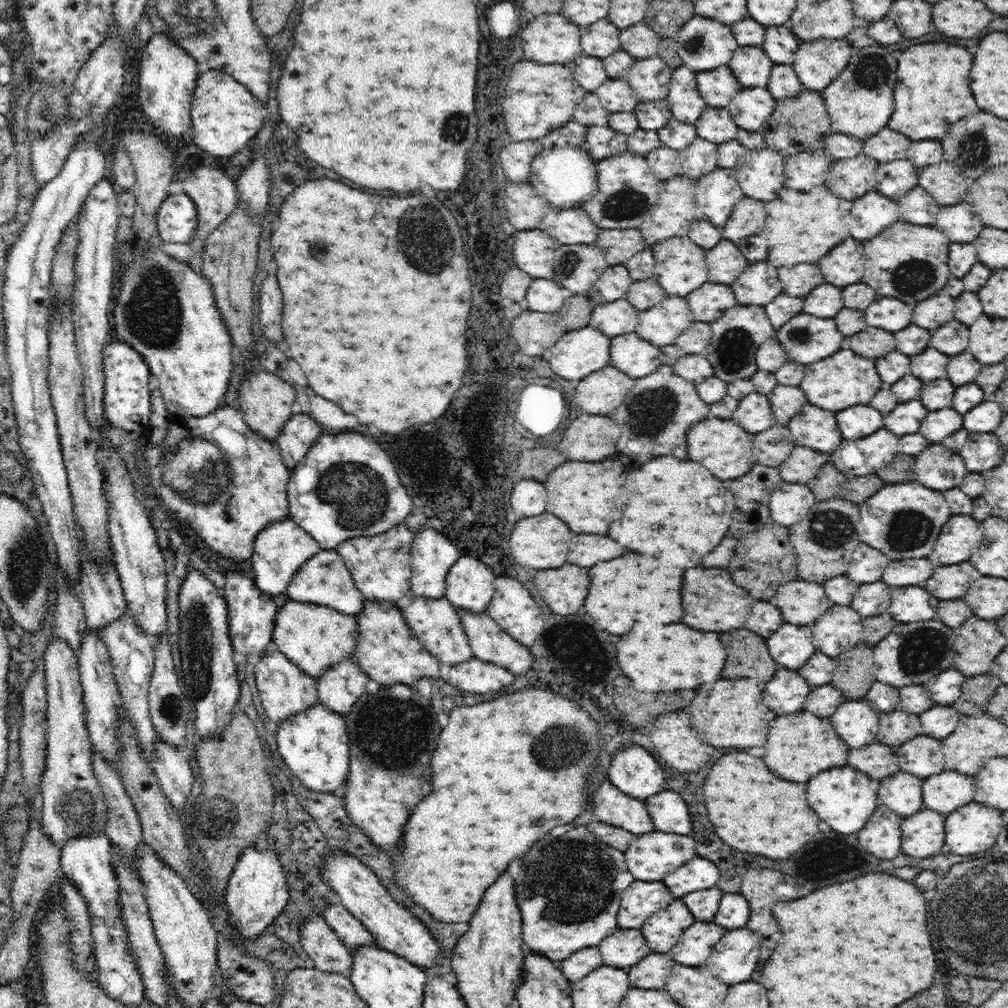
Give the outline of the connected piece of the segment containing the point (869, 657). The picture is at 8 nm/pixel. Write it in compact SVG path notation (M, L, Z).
M860 642L854 648L841 652L836 663L837 667L830 683L842 692L843 699L865 698L876 681L873 647Z

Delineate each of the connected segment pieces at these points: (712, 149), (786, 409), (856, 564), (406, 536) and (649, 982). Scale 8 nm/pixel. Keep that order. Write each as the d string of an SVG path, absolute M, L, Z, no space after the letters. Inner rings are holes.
M700 136L681 150L681 171L691 179L697 179L718 168L718 145Z
M777 384L768 397L776 420L786 425L789 424L790 418L796 412L800 412L800 408L808 402L800 388L782 384Z
M865 543L856 548L853 556L846 576L860 585L881 580L884 568L891 562L880 550Z
M404 522L376 536L359 536L344 540L337 552L352 574L356 589L360 590L366 600L386 601L396 605L396 602L411 590L412 541L413 534Z
M648 954L630 968L630 984L636 988L662 988L672 972L674 958L670 954Z

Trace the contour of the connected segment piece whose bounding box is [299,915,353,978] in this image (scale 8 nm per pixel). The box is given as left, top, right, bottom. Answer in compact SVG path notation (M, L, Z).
M322 915L308 919L300 929L299 941L315 967L322 972L340 972L349 978L352 954Z

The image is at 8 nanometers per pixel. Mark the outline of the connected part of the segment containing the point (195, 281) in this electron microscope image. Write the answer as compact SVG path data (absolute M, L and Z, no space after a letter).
M134 244L133 248L133 260L121 277L120 295L114 308L116 332L142 355L150 367L152 376L158 380L165 407L173 419L208 416L228 400L226 388L233 366L231 334L217 307L212 285L199 267L174 259L160 247L146 244L139 250L139 246Z

